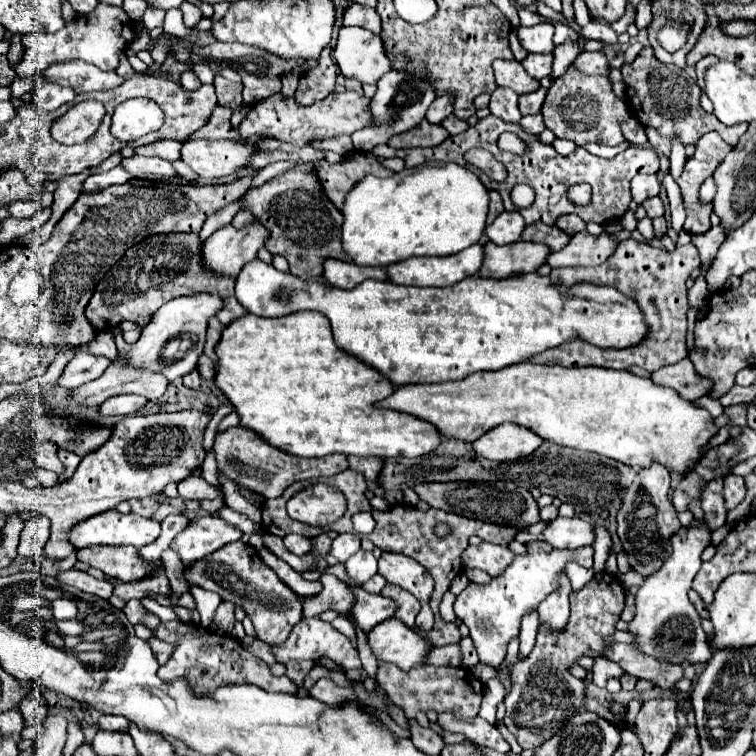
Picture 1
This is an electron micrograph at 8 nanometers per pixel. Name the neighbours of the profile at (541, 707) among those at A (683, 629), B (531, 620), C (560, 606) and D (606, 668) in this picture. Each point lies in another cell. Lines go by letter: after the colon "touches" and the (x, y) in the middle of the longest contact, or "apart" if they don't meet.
A: touches (655, 656)
B: touches (533, 644)
C: touches (568, 617)
D: touches (611, 661)

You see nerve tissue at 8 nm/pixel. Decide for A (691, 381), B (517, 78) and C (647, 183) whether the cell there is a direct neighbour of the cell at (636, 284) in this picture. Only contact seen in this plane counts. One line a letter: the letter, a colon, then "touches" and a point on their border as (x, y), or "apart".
A: touches (669, 364)
B: apart
C: apart

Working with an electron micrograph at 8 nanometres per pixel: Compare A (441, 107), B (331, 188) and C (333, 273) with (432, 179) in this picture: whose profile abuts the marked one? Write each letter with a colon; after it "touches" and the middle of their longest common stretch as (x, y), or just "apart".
A: apart
B: touches (354, 185)
C: touches (365, 265)

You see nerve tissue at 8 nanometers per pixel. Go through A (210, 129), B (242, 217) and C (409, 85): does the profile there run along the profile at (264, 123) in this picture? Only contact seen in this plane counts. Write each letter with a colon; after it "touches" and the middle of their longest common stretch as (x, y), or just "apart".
A: touches (237, 133)
B: apart
C: touches (370, 118)

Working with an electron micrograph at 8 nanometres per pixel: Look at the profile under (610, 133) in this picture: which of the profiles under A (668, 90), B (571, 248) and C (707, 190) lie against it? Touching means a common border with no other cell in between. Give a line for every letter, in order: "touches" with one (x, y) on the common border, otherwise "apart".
A: touches (627, 108)
B: apart
C: apart

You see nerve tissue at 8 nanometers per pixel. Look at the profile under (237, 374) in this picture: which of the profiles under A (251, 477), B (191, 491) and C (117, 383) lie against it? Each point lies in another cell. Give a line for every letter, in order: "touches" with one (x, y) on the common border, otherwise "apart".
A: touches (285, 450)
B: apart
C: apart

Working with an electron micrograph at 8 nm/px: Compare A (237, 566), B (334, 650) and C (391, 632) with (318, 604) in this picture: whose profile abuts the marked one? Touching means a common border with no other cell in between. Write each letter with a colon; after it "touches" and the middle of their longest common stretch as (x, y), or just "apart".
A: touches (301, 607)
B: touches (311, 616)
C: apart

